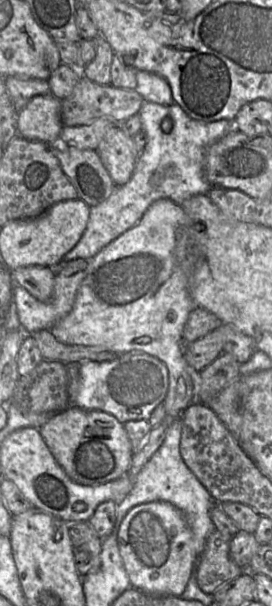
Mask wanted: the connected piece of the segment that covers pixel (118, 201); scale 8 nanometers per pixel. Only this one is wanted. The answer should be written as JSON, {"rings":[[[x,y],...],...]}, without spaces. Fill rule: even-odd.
{"rings":[[[137,71],[137,86],[135,90],[142,96],[144,103],[139,111],[142,123],[141,131],[147,136],[147,144],[144,152],[139,156],[131,179],[122,186],[116,186],[110,197],[97,206],[90,207],[90,215],[86,229],[75,247],[63,257],[63,261],[69,262],[75,259],[90,260],[104,247],[134,227],[144,216],[148,208],[159,199],[170,199],[181,205],[188,198],[207,194],[212,186],[205,174],[205,158],[209,147],[228,132],[234,129],[234,121],[218,120],[203,122],[192,119],[186,112],[174,102],[170,85],[163,77],[146,71]],[[165,118],[173,121],[170,133],[164,133],[161,123]]]}

